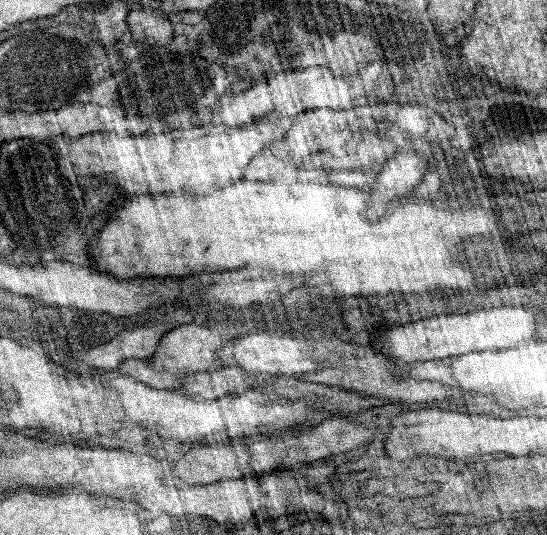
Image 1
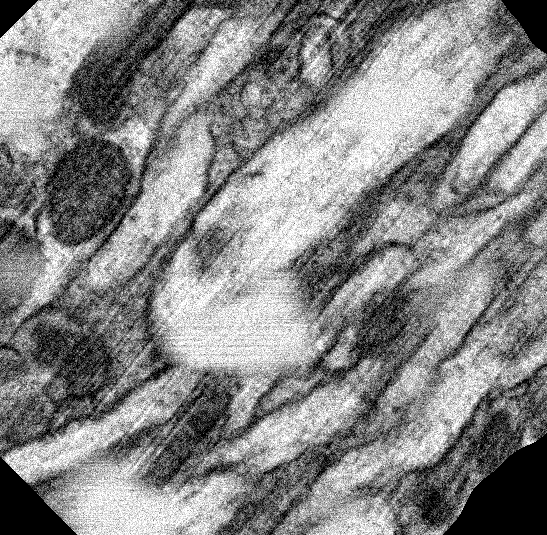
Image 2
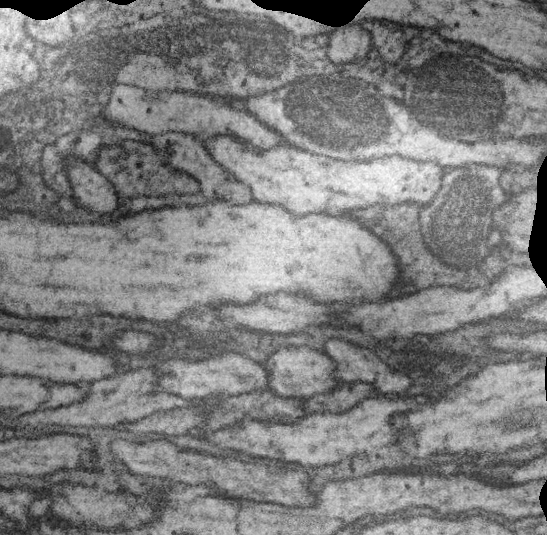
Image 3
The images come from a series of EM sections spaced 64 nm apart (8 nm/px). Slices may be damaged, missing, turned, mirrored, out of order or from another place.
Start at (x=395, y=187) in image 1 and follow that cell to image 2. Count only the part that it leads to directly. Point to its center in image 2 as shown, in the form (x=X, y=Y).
(x=316, y=60)

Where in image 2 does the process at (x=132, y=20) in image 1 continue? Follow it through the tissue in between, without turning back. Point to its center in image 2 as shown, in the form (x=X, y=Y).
(x=26, y=144)

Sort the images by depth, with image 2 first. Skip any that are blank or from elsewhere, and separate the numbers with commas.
2, 3, 1

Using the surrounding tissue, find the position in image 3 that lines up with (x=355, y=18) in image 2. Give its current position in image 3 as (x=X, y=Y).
(x=24, y=174)

